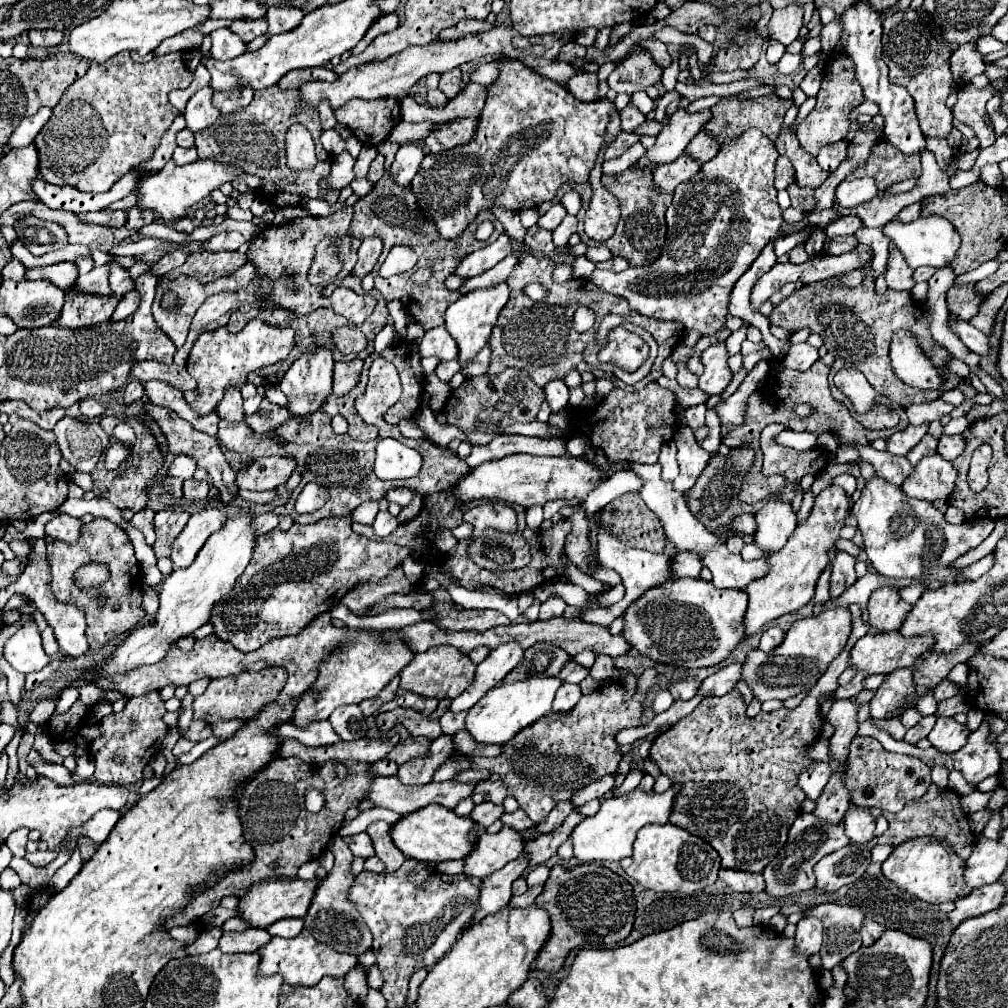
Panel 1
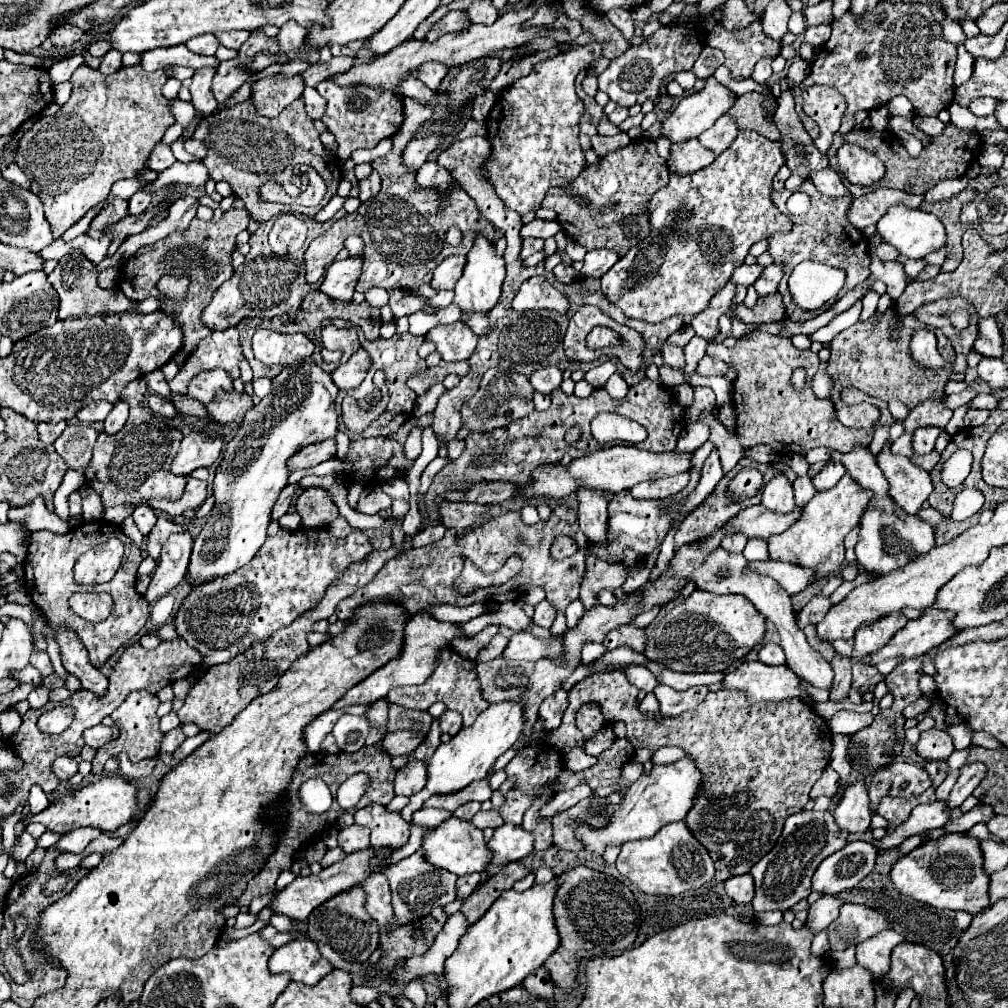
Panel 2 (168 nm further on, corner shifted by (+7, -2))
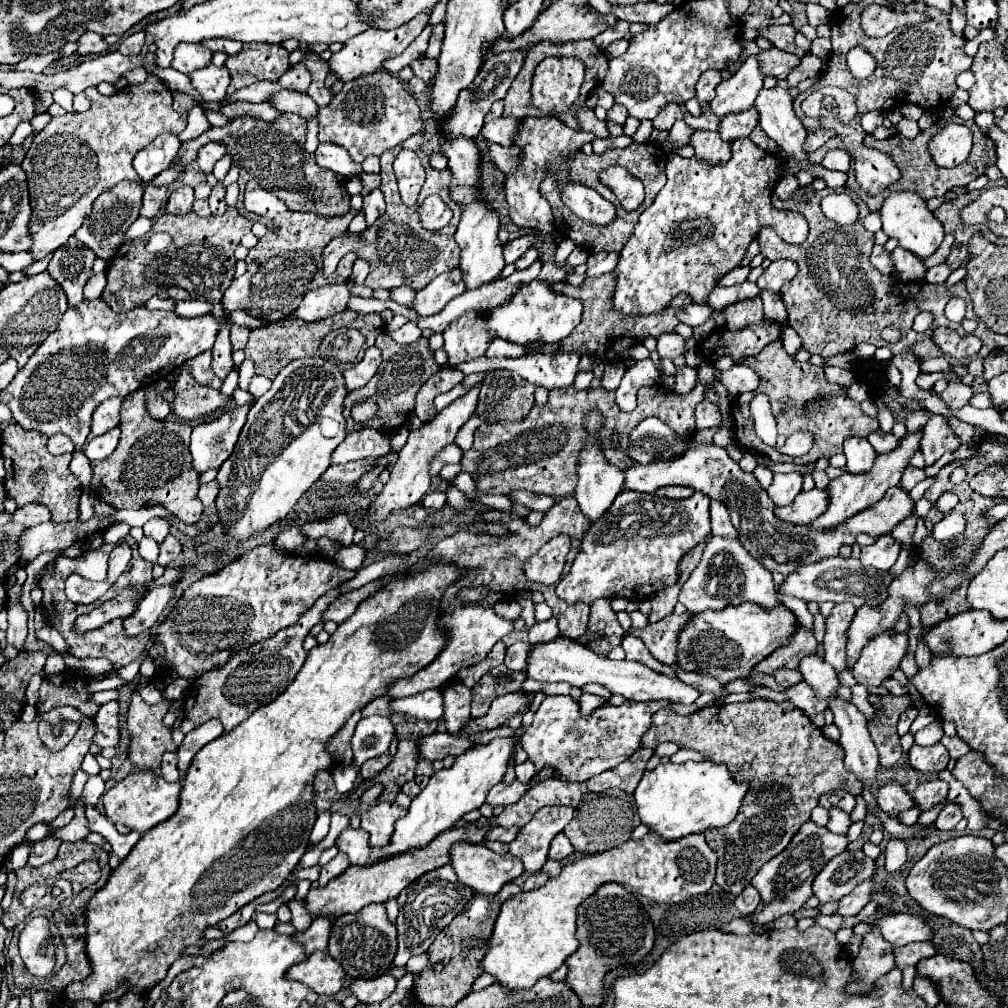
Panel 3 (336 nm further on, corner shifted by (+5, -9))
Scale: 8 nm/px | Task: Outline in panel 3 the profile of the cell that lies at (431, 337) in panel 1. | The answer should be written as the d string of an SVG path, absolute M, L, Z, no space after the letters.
M544 261L538 277L528 285L522 285L504 305L490 309L488 315L478 311L468 311L456 321L452 321L444 329L444 349L448 351L448 363L458 365L462 361L482 357L492 339L504 339L520 345L532 341L556 343L566 339L572 333L572 329L580 323L584 307L578 299L556 293L552 289L554 283L556 283L556 263Z

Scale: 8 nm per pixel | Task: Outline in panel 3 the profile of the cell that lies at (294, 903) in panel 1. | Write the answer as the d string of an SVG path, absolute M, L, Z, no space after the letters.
M466 823L464 827L456 827L452 831L444 831L444 835L438 835L424 851L412 851L412 855L400 855L400 859L388 859L388 863L380 863L380 867L348 867L344 875L340 875L336 881L332 879L326 887L310 889L306 897L306 905L312 915L344 915L344 913L356 913L372 903L384 903L392 897L398 897L404 887L408 887L412 881L422 877L428 871L434 871L442 865L450 863L450 849L456 843L484 843L486 833L490 827L480 827L478 823Z

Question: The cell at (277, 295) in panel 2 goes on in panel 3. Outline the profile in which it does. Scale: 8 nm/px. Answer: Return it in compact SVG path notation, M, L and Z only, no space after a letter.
M248 181L244 191L244 207L246 211L254 215L262 215L270 221L276 222L278 233L266 233L258 239L258 245L250 249L246 257L246 273L232 281L228 291L224 291L222 307L224 313L230 315L236 309L248 309L248 313L256 315L258 319L268 321L280 321L288 317L302 301L302 297L318 287L324 285L336 285L336 283L348 283L352 265L358 259L358 255L352 251L345 255L338 263L338 269L332 273L332 277L326 277L322 273L322 251L324 247L336 237L342 235L354 215L358 211L350 211L344 217L316 217L314 213L291 212L276 195L262 189L256 181Z

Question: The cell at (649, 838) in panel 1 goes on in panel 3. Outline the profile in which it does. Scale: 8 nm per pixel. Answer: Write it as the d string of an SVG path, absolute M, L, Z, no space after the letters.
M656 833L646 837L586 855L568 863L558 877L534 891L522 891L504 901L496 919L490 949L482 969L498 977L498 983L508 989L530 989L542 977L556 971L576 949L576 909L606 883L620 883L648 897L654 903L682 903L688 897L708 893L714 885L718 855L708 847L704 835L688 835L678 841L664 841Z

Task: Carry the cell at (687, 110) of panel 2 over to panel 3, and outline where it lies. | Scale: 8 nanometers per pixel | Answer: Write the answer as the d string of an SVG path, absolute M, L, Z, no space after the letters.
M750 55L740 69L716 89L716 97L712 101L714 113L722 119L728 113L750 109L762 89L762 81L764 73L760 71L760 59L758 55Z

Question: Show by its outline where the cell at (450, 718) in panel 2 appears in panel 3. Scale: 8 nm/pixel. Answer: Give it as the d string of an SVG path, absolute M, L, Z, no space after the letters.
M458 679L444 689L444 723L450 735L458 735L460 727L470 719L472 689L464 687Z

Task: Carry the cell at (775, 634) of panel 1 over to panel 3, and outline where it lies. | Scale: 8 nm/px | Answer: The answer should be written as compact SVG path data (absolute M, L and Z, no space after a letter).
M780 669L780 671L776 671L774 679L776 679L776 683L778 683L780 689L788 689L788 687L800 683L802 675L800 675L798 669Z

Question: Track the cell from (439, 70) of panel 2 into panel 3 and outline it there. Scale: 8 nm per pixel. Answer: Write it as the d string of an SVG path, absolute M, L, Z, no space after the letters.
M422 57L422 59L416 59L410 63L412 71L416 77L424 79L426 83L432 83L434 79L434 73L436 73L436 59L428 59L428 57Z

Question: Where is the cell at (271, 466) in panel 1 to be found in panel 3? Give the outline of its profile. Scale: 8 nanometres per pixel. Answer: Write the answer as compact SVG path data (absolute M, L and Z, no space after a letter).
M362 427L358 431L352 431L344 443L334 451L332 465L338 463L350 463L372 455L386 455L390 451L390 437L382 431L376 431L372 427Z

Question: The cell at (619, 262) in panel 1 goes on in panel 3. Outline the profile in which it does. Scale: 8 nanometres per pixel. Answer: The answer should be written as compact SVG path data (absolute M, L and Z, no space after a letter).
M602 251L602 253L592 253L588 257L588 277L596 277L596 275L602 275L606 271L612 271L618 263L618 253L608 253L608 251Z

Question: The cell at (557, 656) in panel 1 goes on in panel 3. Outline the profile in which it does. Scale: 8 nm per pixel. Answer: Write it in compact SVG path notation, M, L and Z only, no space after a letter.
M504 665L488 671L480 679L480 683L476 683L476 687L472 689L472 693L474 693L472 717L484 715L484 711L488 711L492 699L520 691L524 679L526 679L526 675L520 675L516 671L508 671L508 667L504 667Z

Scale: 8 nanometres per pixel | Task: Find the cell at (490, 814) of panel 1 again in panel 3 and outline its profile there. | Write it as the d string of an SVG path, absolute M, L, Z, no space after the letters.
M494 827L494 829L486 835L486 839L502 841L502 843L512 843L512 841L516 839L518 831L520 831L520 827L510 827L510 829L506 829L506 827Z

